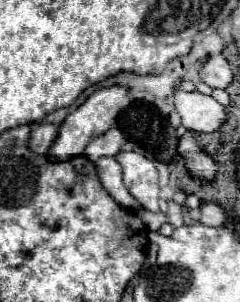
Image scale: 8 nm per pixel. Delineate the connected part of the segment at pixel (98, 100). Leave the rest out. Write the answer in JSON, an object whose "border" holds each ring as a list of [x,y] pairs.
{"border":[[[114,85],[114,87],[102,87],[102,89],[96,89],[88,99],[86,103],[82,103],[76,111],[72,111],[64,123],[60,125],[60,133],[58,133],[58,139],[54,141],[54,145],[50,147],[48,151],[48,157],[52,161],[68,161],[70,157],[76,157],[76,155],[82,155],[84,147],[98,135],[106,133],[110,127],[114,127],[116,123],[116,117],[122,109],[126,109],[128,105],[132,103],[132,97],[130,97],[130,89],[128,87],[120,87],[120,85]]]}

